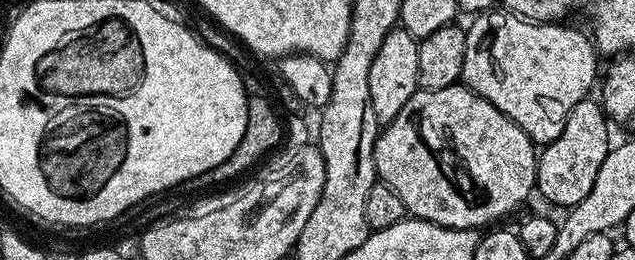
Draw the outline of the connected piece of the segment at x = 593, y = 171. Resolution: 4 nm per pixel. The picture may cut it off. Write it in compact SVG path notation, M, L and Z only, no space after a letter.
M574 100L569 114L563 118L563 135L559 135L559 139L540 150L535 189L553 205L572 207L587 199L587 191L591 191L591 186L595 184L595 175L599 175L599 167L603 167L603 159L607 159L609 154L611 121L605 114L602 102L593 100Z

